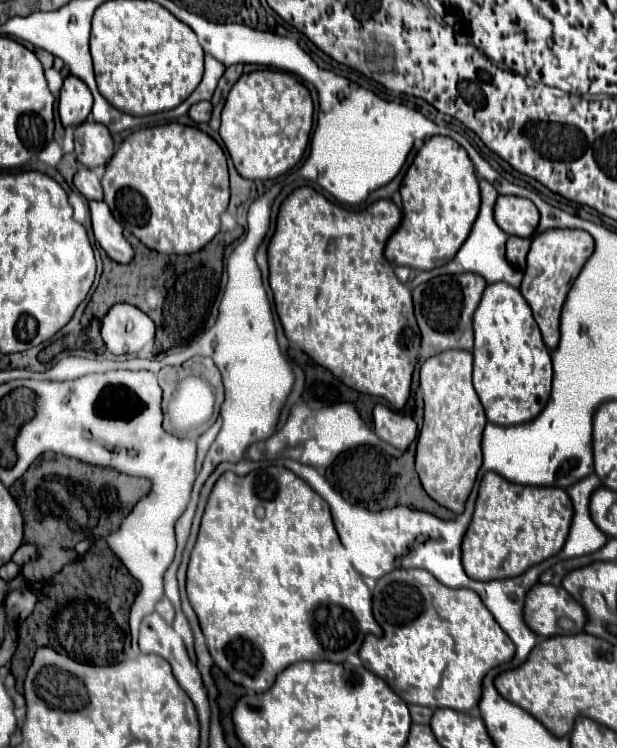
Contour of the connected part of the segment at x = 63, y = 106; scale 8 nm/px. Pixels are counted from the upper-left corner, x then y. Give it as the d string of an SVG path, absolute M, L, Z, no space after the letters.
M68 76L64 80L62 92L60 92L60 102L58 102L58 112L62 126L78 126L82 124L92 110L92 94L84 82L80 82L76 76Z

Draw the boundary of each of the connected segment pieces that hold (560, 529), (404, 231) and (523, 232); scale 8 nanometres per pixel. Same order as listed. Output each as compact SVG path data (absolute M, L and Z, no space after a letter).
M486 472L480 482L474 518L464 536L464 570L474 580L500 580L524 574L534 564L556 556L572 524L574 506L564 488L532 488Z
M446 136L428 138L408 168L400 194L404 218L386 244L388 262L414 270L434 270L450 262L468 238L480 210L478 176L466 150Z
M498 196L494 218L496 218L496 224L508 236L530 238L536 232L540 214L538 214L538 208L528 198Z

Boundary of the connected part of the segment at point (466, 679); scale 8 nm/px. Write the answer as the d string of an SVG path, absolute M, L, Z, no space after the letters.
M394 570L394 572L386 574L384 578L378 580L376 588L372 590L372 594L374 594L374 616L376 616L376 620L380 622L380 626L384 628L384 636L380 636L380 638L370 636L368 640L364 640L364 646L360 648L360 658L362 658L362 662L364 662L364 666L366 666L368 670L372 670L376 676L384 678L400 696L406 698L408 704L420 704L420 706L428 706L428 708L454 708L454 710L460 710L460 712L468 712L468 710L476 708L478 702L480 702L484 676L486 676L492 668L496 668L496 666L500 666L500 664L504 664L504 662L510 662L510 660L514 658L514 654L516 654L514 642L512 642L512 640L506 636L506 632L494 622L494 616L490 614L490 610L484 606L482 598L480 598L476 592L466 590L466 588L458 588L458 590L448 588L448 586L440 584L428 570Z

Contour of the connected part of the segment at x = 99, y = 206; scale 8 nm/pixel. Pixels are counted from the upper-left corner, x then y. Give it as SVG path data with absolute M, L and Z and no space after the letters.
M90 202L90 214L92 214L92 228L98 244L102 250L116 260L118 264L130 264L134 258L134 250L130 242L124 238L124 230L120 222L112 216L110 208L104 202Z

